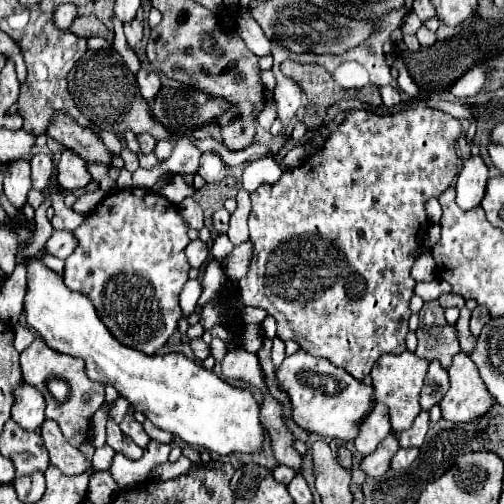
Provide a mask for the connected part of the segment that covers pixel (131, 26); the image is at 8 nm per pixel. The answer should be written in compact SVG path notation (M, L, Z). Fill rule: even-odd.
M138 19L126 21L124 23L124 33L126 33L128 45L134 49L140 43L140 39L142 39L142 21L138 21Z

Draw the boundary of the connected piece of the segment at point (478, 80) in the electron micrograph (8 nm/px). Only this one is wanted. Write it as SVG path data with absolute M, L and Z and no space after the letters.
M472 67L470 71L466 71L466 75L462 75L462 79L458 79L458 83L454 83L454 87L450 87L448 91L456 97L472 97L476 93L480 93L480 89L484 87L484 67Z

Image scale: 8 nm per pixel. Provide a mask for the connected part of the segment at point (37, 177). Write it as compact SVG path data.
M36 153L30 159L30 165L32 165L32 183L34 183L34 189L44 191L46 185L48 185L48 179L52 175L52 157L48 153Z

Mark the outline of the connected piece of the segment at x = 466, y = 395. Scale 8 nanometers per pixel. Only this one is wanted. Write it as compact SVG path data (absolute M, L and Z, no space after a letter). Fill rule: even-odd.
M458 353L448 367L450 389L440 401L442 419L458 423L458 421L474 421L482 417L492 405L494 399L486 391L474 361L466 353Z

